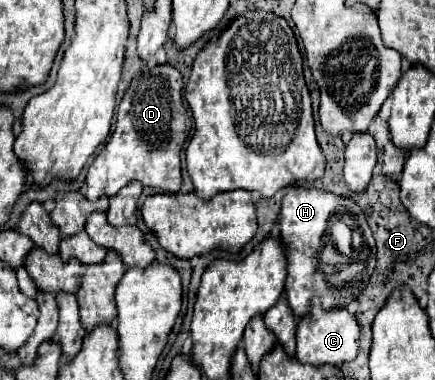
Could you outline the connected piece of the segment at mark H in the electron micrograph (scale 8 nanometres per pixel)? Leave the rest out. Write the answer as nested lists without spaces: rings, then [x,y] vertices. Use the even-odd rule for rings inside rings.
[[[295,186],[291,188],[285,198],[283,198],[283,206],[281,206],[281,214],[279,214],[279,222],[281,222],[281,240],[285,242],[287,248],[287,280],[285,280],[285,294],[289,300],[289,306],[293,310],[295,316],[305,316],[309,314],[309,300],[317,294],[321,298],[323,308],[337,308],[337,306],[347,306],[353,296],[355,296],[355,288],[349,284],[343,286],[333,286],[327,282],[325,274],[321,270],[317,270],[317,254],[321,252],[321,248],[325,246],[325,234],[327,234],[327,224],[331,220],[331,216],[337,214],[337,210],[349,210],[351,214],[357,214],[359,218],[363,216],[359,204],[351,198],[345,196],[337,196],[333,192],[327,190],[319,190],[319,188],[303,188],[303,186]]]

